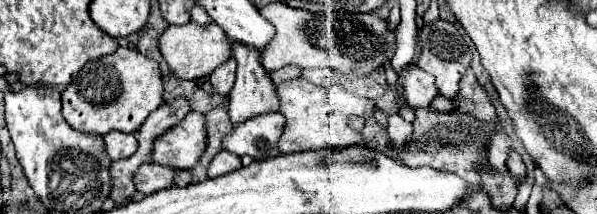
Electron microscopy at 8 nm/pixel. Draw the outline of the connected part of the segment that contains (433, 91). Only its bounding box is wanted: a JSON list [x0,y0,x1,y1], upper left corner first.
[399,67,439,107]

